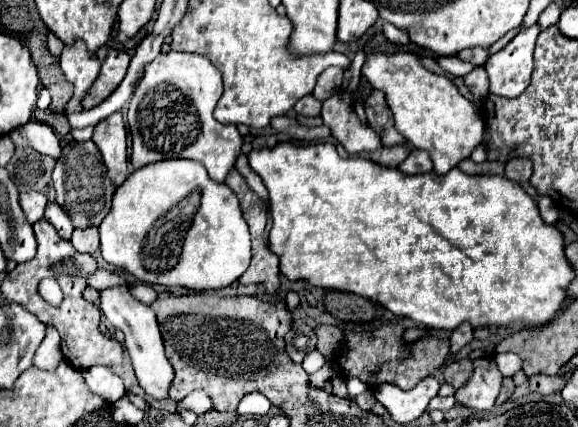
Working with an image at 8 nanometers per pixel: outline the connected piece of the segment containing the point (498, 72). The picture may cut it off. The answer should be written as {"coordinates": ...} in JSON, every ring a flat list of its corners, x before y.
{"coordinates":[[533,25,515,39,511,39,499,53,491,55,485,63,489,75,489,93,501,97,517,97,525,91,533,71,533,47,539,35,539,27]]}

